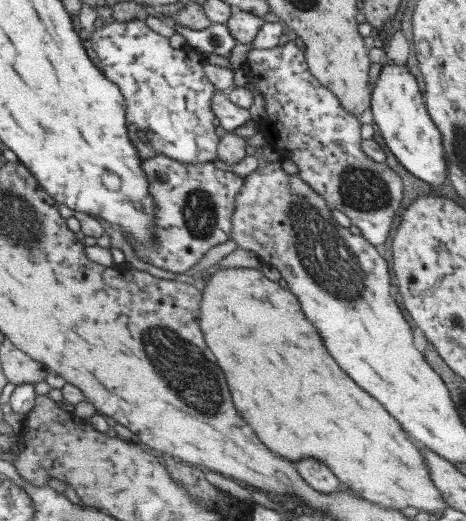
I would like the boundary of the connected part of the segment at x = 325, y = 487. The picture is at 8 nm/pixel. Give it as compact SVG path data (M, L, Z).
M307 457L297 462L296 467L304 481L321 493L330 494L344 488L342 481L327 465L323 465L323 461Z

